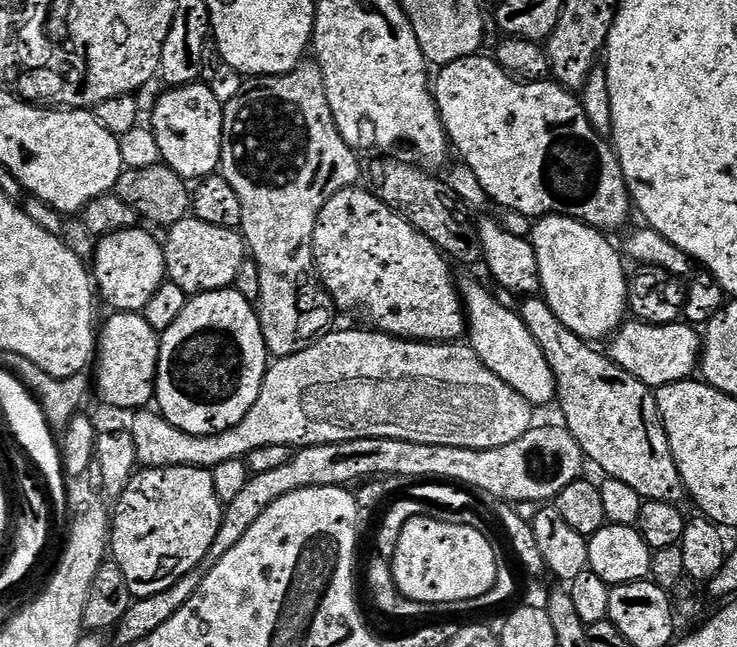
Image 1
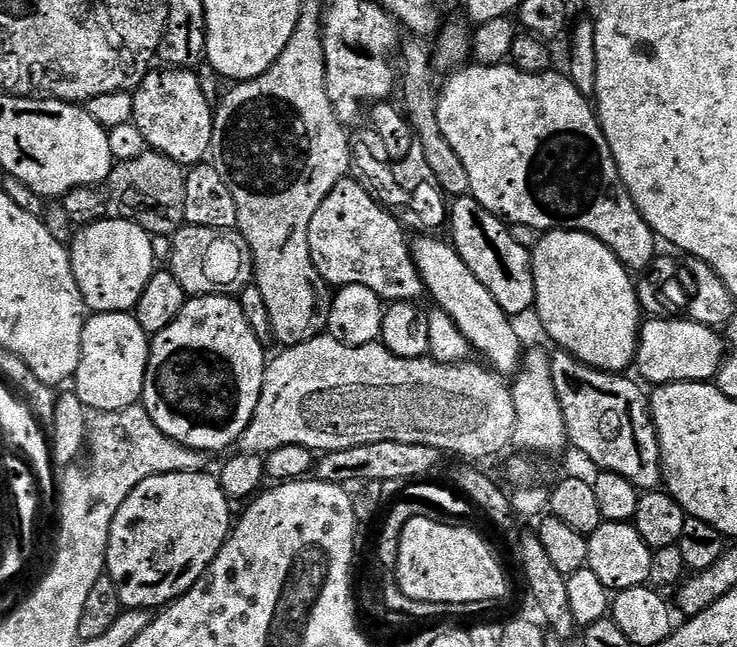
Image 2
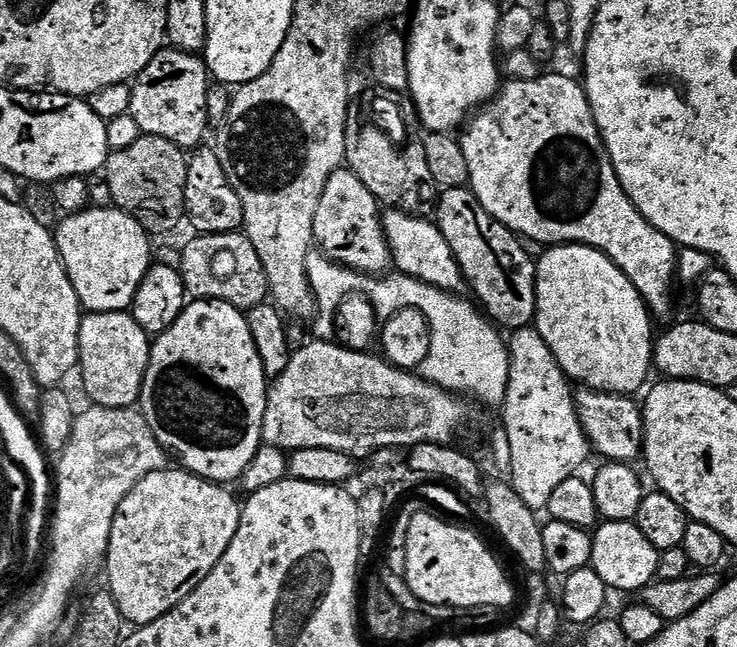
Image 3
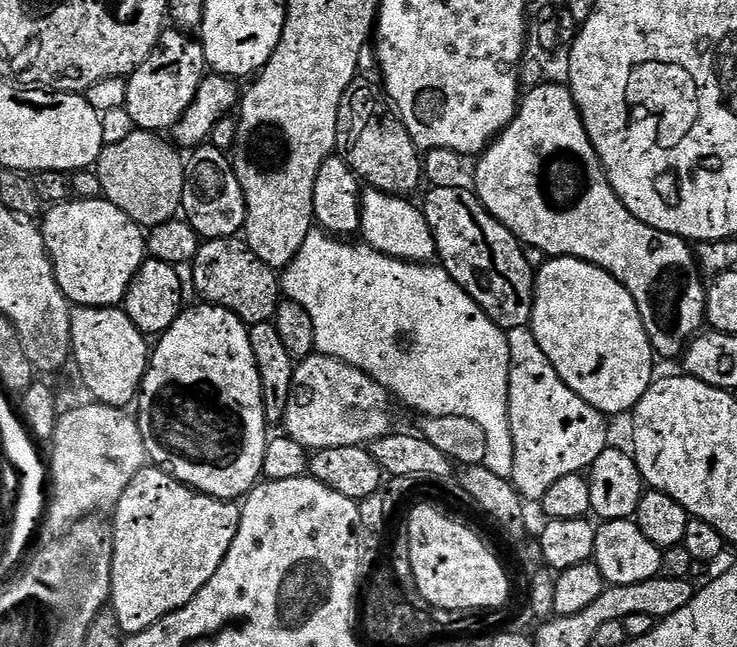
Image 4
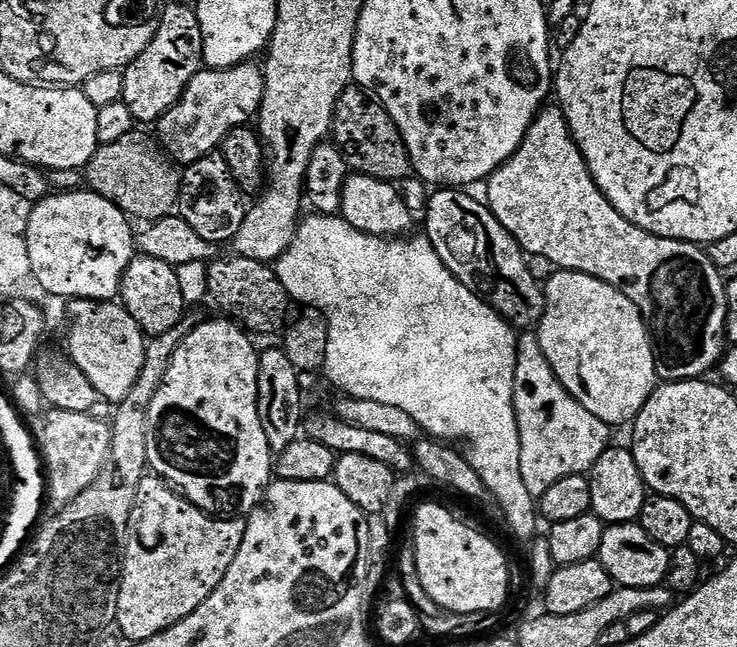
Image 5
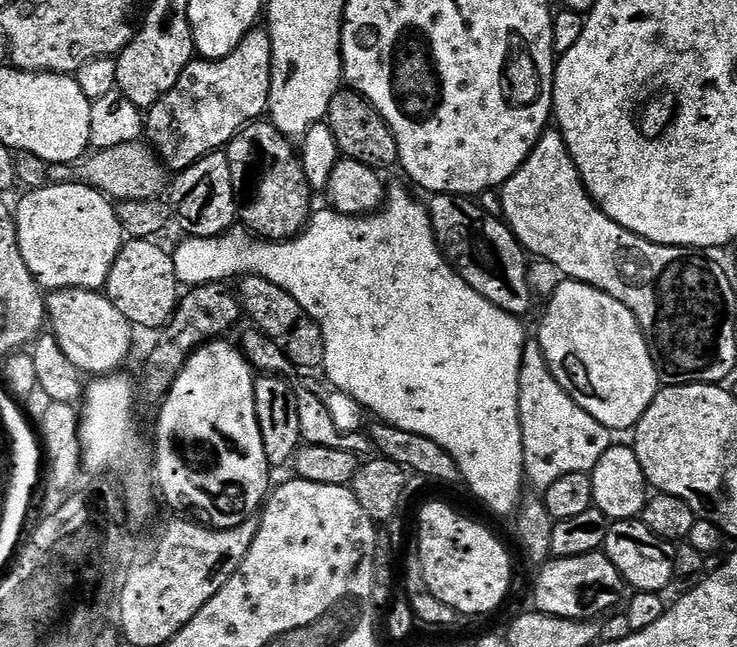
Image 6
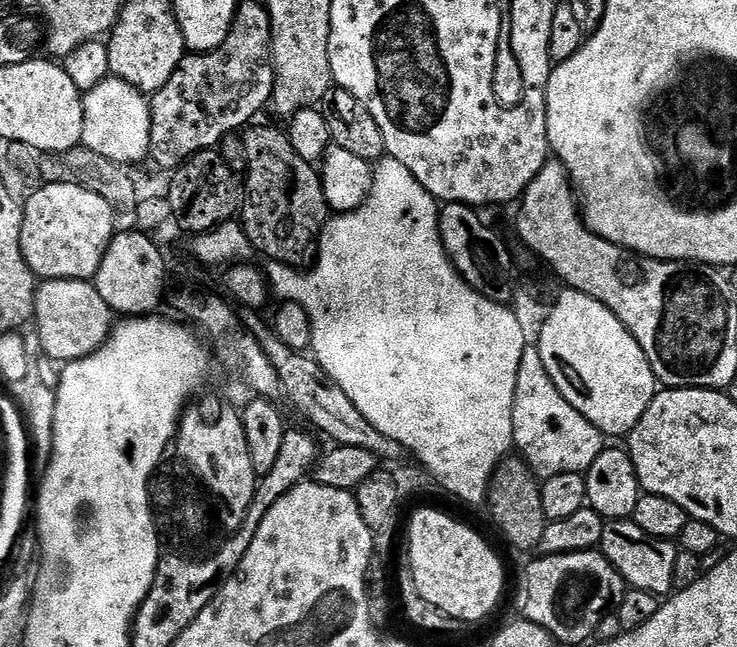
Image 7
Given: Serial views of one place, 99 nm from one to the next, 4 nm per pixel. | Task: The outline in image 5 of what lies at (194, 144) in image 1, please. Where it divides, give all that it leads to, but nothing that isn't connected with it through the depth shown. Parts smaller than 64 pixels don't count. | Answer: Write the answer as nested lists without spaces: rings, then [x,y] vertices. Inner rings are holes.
[[[165,3],[159,13],[156,33],[150,46],[146,46],[146,50],[142,50],[142,54],[138,54],[138,58],[123,69],[123,101],[133,121],[140,123],[141,120],[148,126],[155,125],[162,114],[166,114],[166,110],[170,110],[170,106],[182,98],[190,78],[201,71],[203,64],[202,26],[196,17],[195,7]]]

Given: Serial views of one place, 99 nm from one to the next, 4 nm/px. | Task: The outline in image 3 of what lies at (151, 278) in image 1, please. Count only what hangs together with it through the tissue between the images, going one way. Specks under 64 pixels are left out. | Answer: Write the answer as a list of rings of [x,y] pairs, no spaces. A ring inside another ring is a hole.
[[[115,206],[108,208],[87,207],[83,212],[65,215],[55,229],[56,248],[60,251],[60,260],[66,274],[80,299],[81,309],[88,312],[126,312],[131,309],[134,294],[154,263],[150,235],[131,216]]]

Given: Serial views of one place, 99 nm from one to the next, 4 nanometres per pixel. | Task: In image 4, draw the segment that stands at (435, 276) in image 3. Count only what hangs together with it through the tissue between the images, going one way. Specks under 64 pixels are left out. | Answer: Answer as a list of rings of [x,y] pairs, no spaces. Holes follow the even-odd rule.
[[[368,188],[360,198],[362,222],[359,235],[363,243],[382,254],[399,260],[410,260],[414,264],[435,261],[437,255],[434,234],[426,222],[423,207],[416,205],[415,208],[412,202],[403,196],[393,196],[391,192]]]

